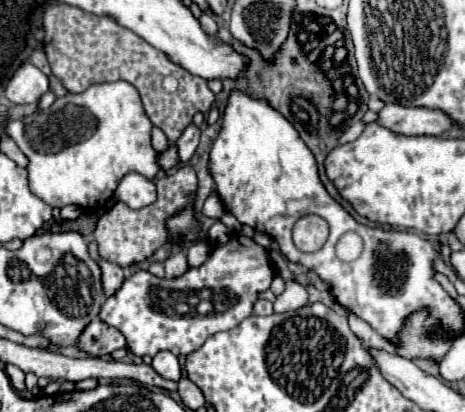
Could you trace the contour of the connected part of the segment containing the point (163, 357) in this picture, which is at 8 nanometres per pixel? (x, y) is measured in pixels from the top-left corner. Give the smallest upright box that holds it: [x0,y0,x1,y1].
[151,351,181,381]

